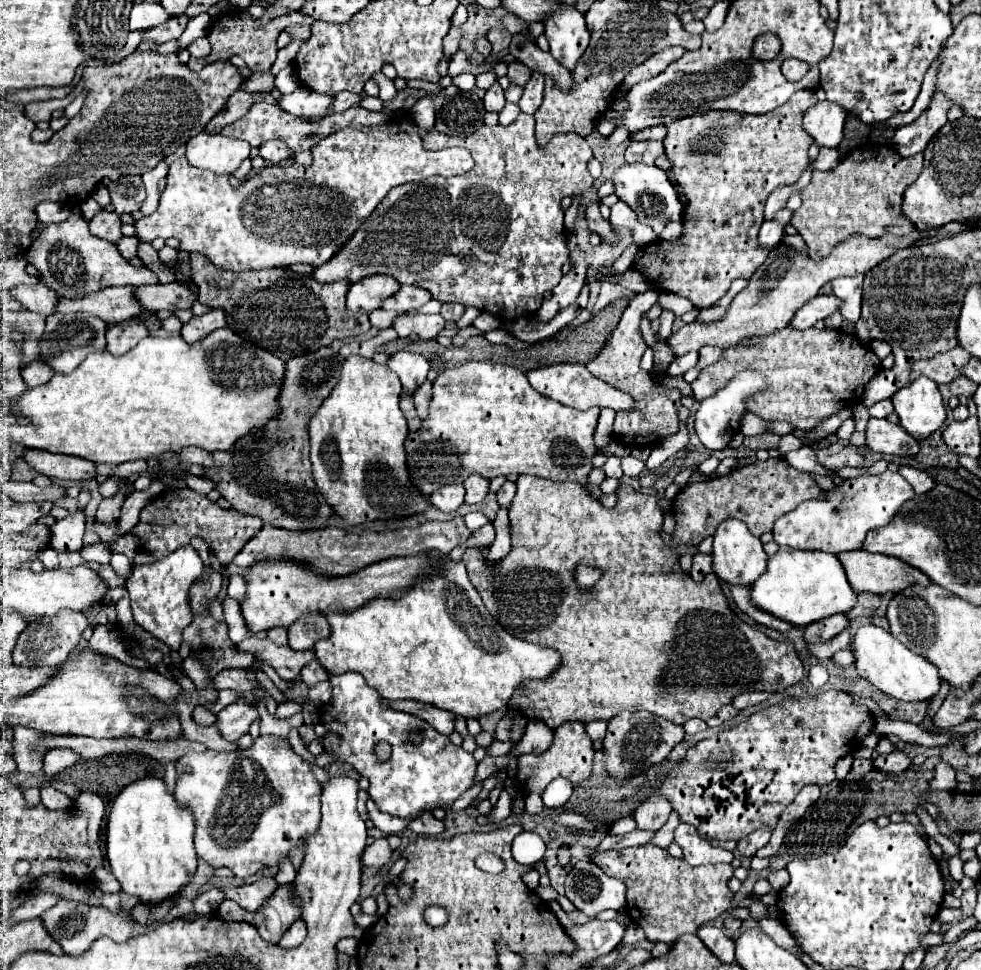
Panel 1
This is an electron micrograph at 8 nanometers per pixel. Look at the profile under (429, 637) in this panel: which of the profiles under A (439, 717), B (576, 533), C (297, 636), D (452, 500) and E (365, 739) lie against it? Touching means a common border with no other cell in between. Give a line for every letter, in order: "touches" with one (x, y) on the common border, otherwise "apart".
A: touches (421, 702)
B: touches (513, 635)
C: touches (327, 637)
D: apart
E: touches (363, 678)

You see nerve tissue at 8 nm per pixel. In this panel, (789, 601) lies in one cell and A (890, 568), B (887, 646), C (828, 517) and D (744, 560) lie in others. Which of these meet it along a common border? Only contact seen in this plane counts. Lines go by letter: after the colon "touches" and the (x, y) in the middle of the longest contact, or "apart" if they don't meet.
A: touches (846, 575)
B: apart
C: touches (808, 549)
D: touches (762, 574)

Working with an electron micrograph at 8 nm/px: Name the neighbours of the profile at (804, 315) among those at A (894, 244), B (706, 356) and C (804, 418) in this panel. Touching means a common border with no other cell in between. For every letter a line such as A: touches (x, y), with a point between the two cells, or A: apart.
A: touches (801, 307)
B: apart
C: touches (801, 329)

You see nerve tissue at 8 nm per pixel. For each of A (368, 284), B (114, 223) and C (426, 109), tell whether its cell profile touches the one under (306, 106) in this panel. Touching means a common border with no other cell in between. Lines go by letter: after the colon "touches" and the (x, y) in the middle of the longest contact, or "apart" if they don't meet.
A: apart
B: apart
C: apart

